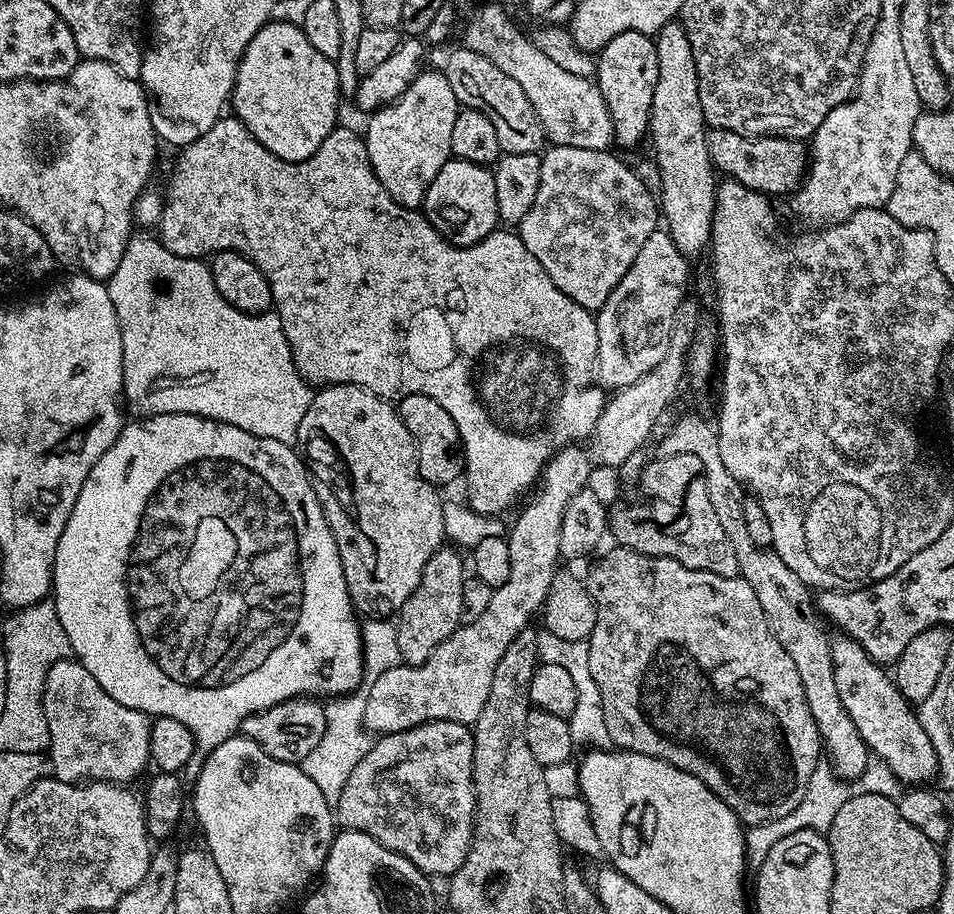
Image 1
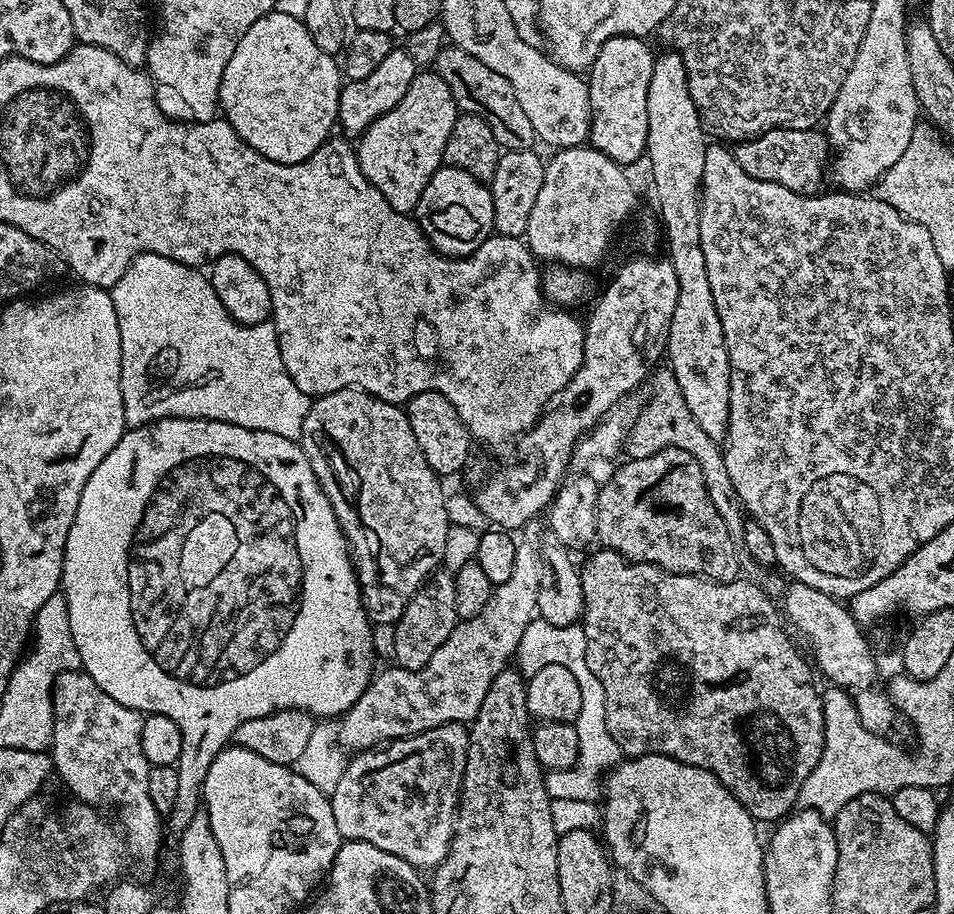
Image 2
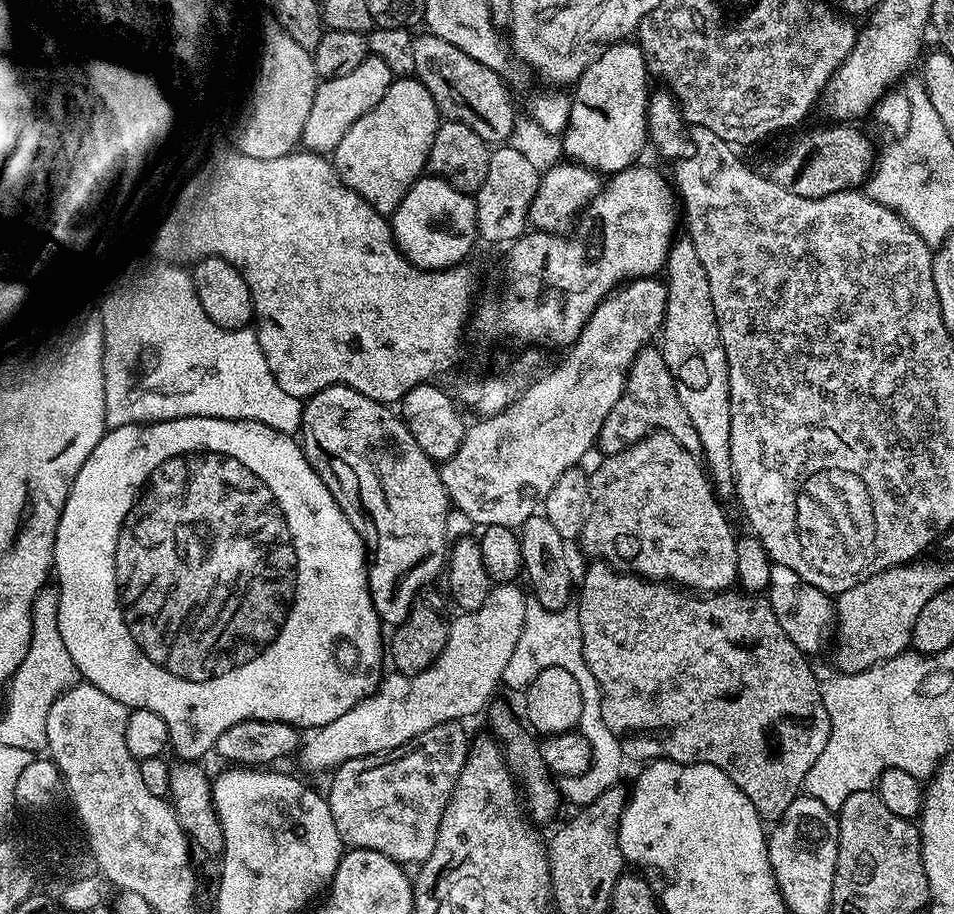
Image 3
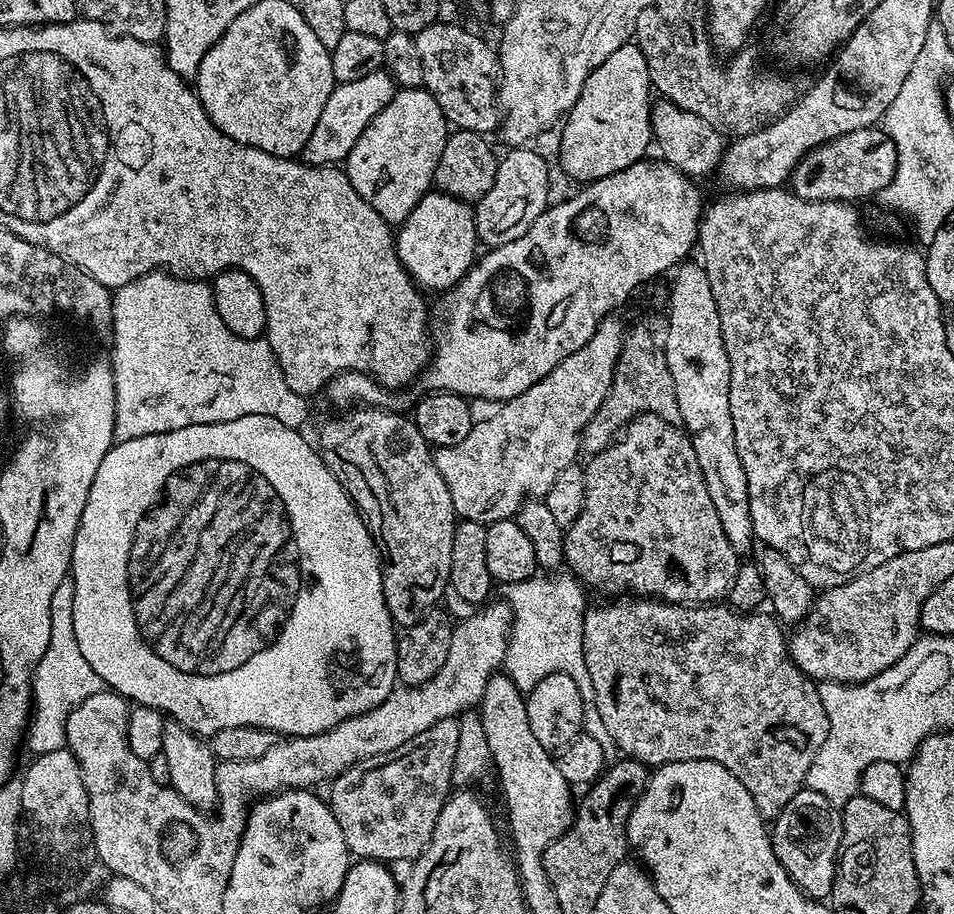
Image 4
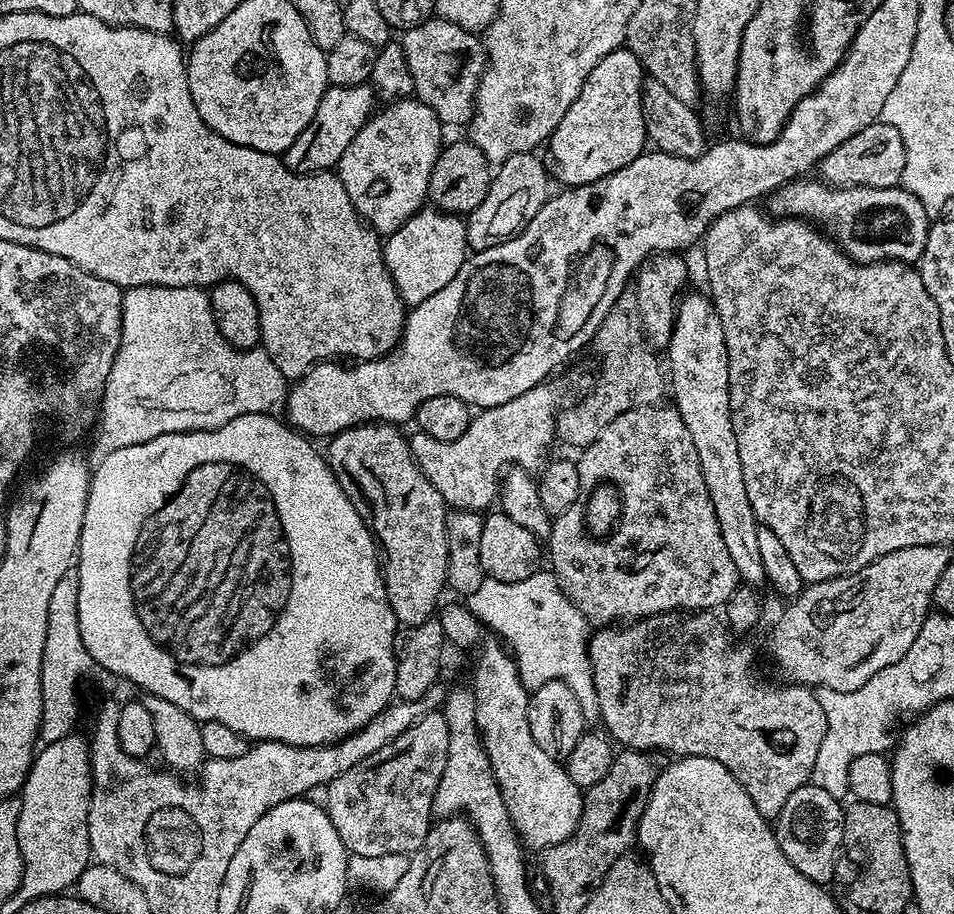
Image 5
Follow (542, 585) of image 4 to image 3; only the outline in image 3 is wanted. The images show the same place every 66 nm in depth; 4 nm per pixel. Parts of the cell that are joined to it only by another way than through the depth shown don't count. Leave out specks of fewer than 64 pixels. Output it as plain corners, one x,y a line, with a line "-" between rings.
537,602
529,603
526,607
526,622
522,626
522,634
518,637
518,646
514,646
514,654
510,654
510,662
506,662
503,687
513,688
517,694
523,693
542,670
550,670
550,666
562,666
578,678
582,686
582,718
578,730
590,742
592,761
590,766
581,776
561,776
558,780
560,799
565,805
576,804
583,806
594,802
598,794
612,788
621,781
620,771
624,768
626,757
618,738
610,734
606,722
602,718
602,702
600,701
600,687
590,674
590,666
586,666
584,647
582,646
582,630
578,622
578,614
575,607
544,608

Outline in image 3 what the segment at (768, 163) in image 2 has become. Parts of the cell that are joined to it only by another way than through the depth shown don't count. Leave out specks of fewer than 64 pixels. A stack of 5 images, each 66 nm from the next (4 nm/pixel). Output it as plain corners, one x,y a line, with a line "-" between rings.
854,126
816,128
800,136
780,156
774,179
802,198
822,198
826,194
856,190
867,181
874,168
872,144
863,140

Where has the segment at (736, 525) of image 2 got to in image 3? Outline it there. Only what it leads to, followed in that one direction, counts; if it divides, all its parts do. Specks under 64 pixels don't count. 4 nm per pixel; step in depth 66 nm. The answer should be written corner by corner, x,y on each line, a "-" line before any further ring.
649,346
634,358
622,398
614,402
614,410
610,410
606,422
602,422
598,448
604,451
605,457
610,457
634,447
639,440
657,430
670,433
690,455
701,455
702,442
698,442
698,433
682,406
682,398
678,398
676,379
670,374
670,366
666,366
664,353
659,347

